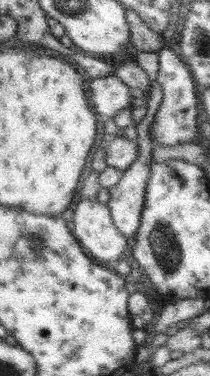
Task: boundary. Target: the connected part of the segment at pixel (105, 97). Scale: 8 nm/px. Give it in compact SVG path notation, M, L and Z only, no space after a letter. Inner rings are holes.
M115 75L92 79L90 87L95 112L105 118L114 119L123 108L133 108L134 94L130 86L124 84Z

